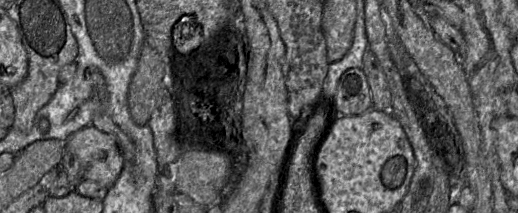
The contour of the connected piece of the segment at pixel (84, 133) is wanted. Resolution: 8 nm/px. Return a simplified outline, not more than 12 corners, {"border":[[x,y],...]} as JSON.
{"border":[[92,125],[65,146],[83,180],[110,188],[124,167],[116,141]]}

